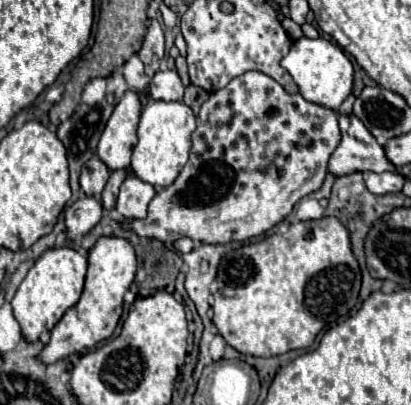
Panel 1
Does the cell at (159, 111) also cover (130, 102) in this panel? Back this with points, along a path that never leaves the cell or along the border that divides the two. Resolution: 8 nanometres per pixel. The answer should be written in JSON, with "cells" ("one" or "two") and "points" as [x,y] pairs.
{"cells":"two","points":[[130,168],[133,147],[136,145],[136,142],[138,141],[137,129],[139,126],[141,113],[144,107]]}

